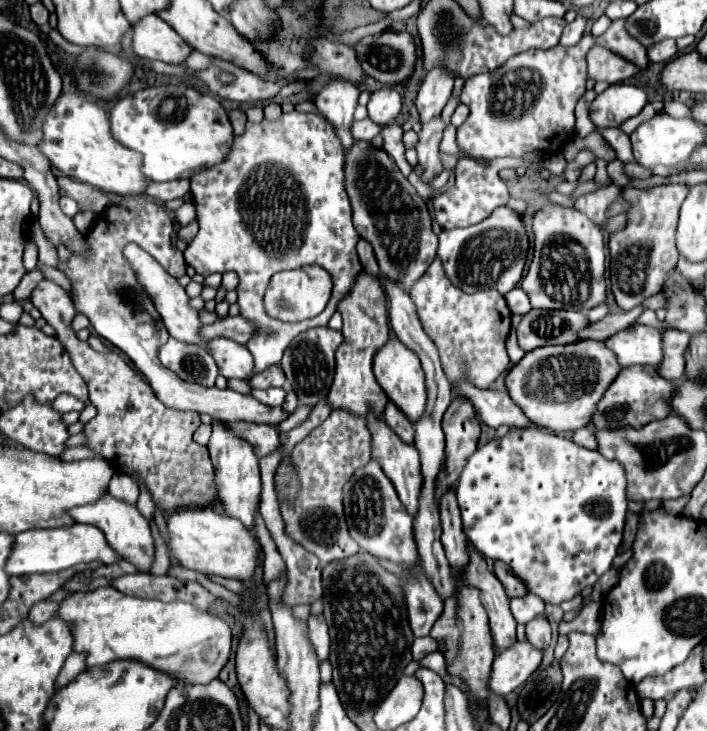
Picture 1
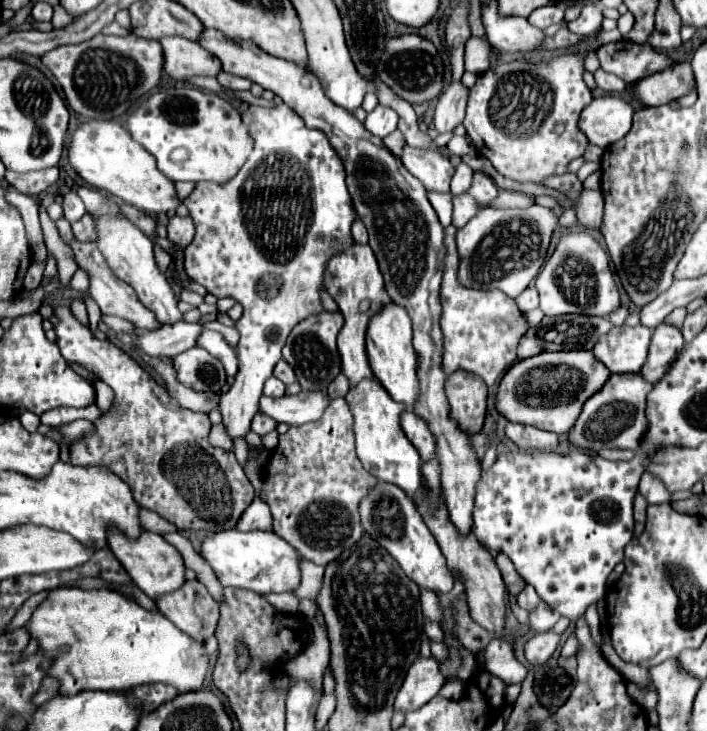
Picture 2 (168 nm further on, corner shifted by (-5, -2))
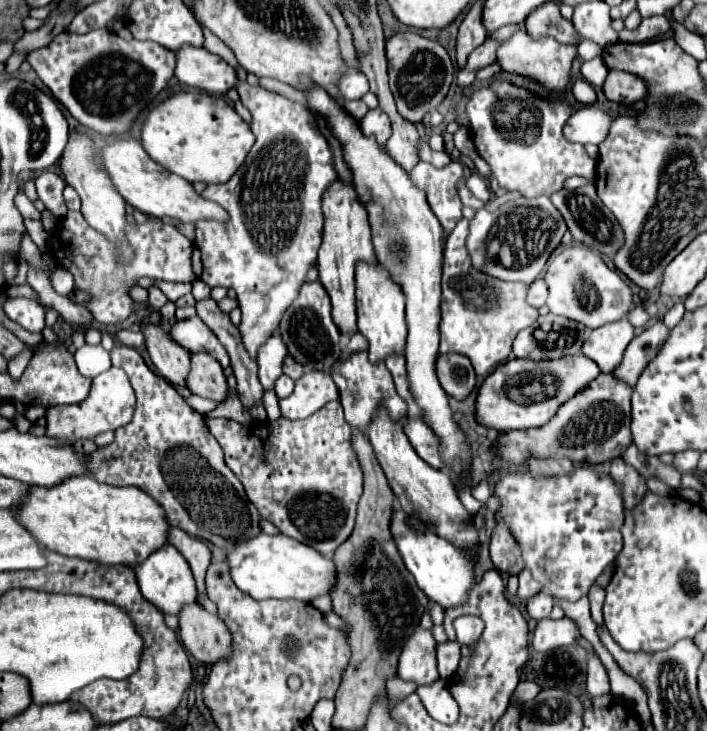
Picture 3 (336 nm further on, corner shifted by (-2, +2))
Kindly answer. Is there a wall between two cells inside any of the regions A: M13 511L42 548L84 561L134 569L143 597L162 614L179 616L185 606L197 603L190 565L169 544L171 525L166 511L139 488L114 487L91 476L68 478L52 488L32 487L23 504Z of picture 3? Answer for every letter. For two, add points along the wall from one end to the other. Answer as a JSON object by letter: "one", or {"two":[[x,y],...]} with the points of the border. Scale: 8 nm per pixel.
{"A":{"two":[[168,544],[163,544],[158,549],[152,551],[134,569]]}}

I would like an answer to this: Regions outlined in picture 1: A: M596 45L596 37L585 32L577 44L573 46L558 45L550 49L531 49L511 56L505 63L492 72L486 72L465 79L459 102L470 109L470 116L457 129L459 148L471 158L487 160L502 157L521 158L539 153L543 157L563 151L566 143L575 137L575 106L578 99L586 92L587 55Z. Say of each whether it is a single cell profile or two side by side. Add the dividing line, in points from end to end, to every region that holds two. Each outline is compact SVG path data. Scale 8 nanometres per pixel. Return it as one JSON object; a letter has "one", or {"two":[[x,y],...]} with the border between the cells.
{"A":"one"}

